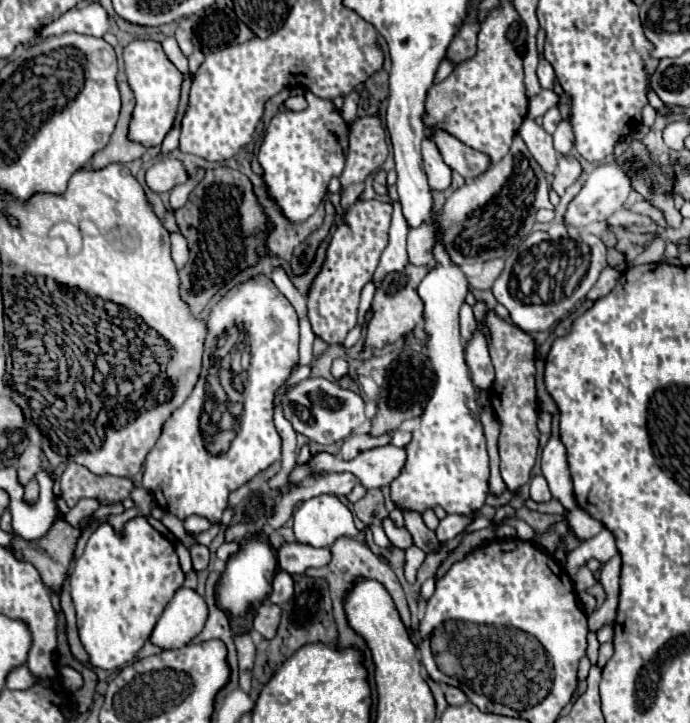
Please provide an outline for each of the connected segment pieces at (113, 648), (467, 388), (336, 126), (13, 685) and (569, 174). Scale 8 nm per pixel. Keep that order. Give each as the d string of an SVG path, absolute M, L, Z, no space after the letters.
M137 516L137 518L129 520L123 526L121 536L109 524L101 524L91 534L83 556L75 562L75 568L69 576L71 598L73 598L73 604L77 610L79 638L81 638L83 648L89 654L89 664L93 668L119 670L127 662L133 662L137 652L149 638L165 604L183 586L183 580L185 580L185 572L179 566L179 558L175 554L173 544L165 536L161 536L147 522L147 518Z
M441 244L433 248L435 254L435 266L433 270L423 278L419 284L419 296L425 302L425 332L427 332L427 354L433 362L435 374L437 374L437 386L435 392L421 416L419 428L413 430L413 438L407 444L407 460L401 468L399 476L393 480L391 488L391 500L399 510L419 512L423 514L429 508L441 506L447 514L473 514L477 512L489 494L489 456L485 450L485 436L483 426L479 420L479 404L475 398L475 386L469 376L469 368L465 364L463 354L463 342L459 336L459 308L465 302L465 296L469 292L465 274L451 264L449 254Z
M307 92L309 108L303 112L279 112L259 148L259 164L265 170L269 194L277 200L291 222L307 220L325 198L329 180L341 176L347 158L347 126L331 100Z
M19 666L15 668L9 676L7 676L7 688L9 690L27 690L37 682L37 676L31 674L31 670L27 666Z
M561 156L559 158L559 166L555 170L555 178L553 178L553 190L563 196L565 190L581 176L581 164L579 160L575 160L573 156Z

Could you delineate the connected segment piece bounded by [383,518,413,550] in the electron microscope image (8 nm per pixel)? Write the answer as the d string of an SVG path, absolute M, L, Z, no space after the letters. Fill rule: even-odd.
M389 518L383 522L383 528L385 528L385 532L387 532L387 536L389 536L389 540L391 540L393 546L403 548L403 550L407 550L409 546L413 546L411 534L407 532L407 528L397 528Z

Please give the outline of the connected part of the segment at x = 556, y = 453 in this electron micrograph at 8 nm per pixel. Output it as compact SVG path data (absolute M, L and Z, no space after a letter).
M549 438L549 442L541 450L541 470L549 482L549 490L553 498L557 498L566 511L577 507L573 498L573 486L567 466L567 452L559 438Z

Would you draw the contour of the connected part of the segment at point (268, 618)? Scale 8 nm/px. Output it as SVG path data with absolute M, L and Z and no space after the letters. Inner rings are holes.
M265 600L255 612L255 630L261 632L267 640L271 640L277 632L279 618L281 618L281 608L277 604Z

